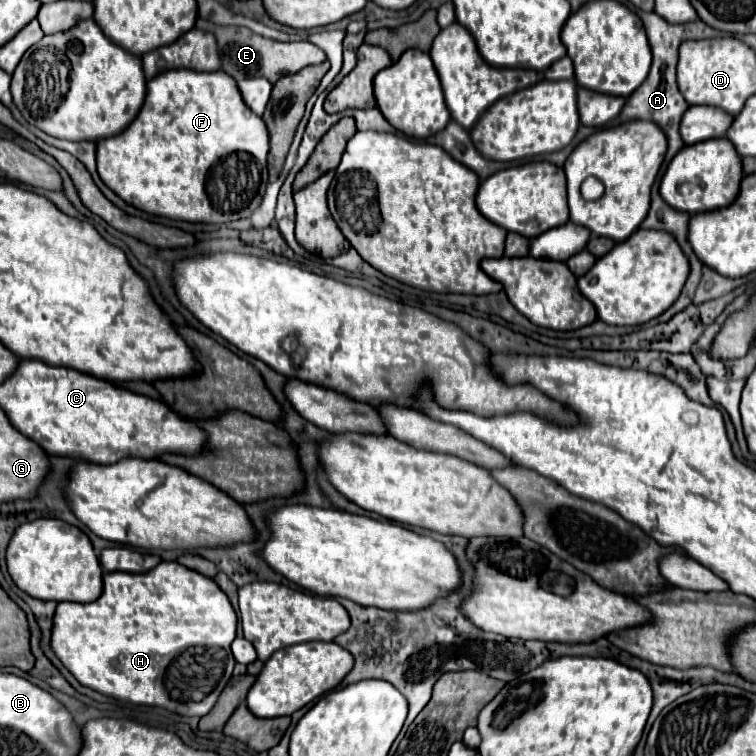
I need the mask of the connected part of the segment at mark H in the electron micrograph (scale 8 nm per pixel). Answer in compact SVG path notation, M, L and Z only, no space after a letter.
M160 562L144 574L108 572L104 592L90 604L60 602L52 620L50 648L82 684L116 700L160 706L180 716L206 716L234 670L230 644L236 638L236 612L212 578L178 562Z

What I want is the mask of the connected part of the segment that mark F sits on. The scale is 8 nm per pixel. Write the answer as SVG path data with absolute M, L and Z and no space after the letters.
M180 68L154 76L148 82L146 100L134 122L120 134L96 142L98 174L124 202L156 216L210 224L248 218L258 208L268 182L266 156L268 132L264 120L246 108L236 80L222 70L196 72Z

